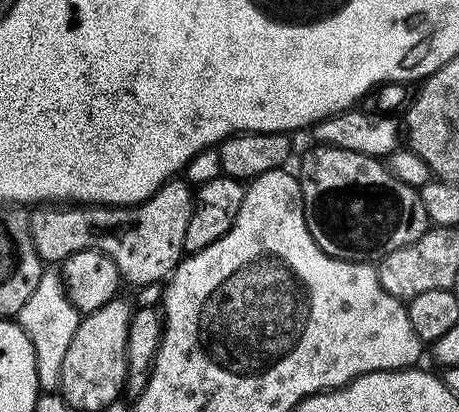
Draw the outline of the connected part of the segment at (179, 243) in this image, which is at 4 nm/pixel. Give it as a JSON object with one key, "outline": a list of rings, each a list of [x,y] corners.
{"outline":[[[175,177],[167,181],[163,187],[152,197],[148,197],[144,201],[132,204],[131,207],[107,207],[105,205],[38,205],[30,211],[30,224],[32,225],[32,243],[36,245],[36,253],[42,258],[43,264],[61,265],[72,253],[80,253],[84,249],[96,249],[100,253],[104,253],[108,257],[112,257],[112,261],[116,261],[116,269],[120,269],[123,280],[127,284],[131,283],[134,289],[147,286],[150,283],[162,283],[169,280],[170,275],[178,268],[178,264],[184,258],[184,233],[188,233],[188,221],[192,217],[192,209],[194,208],[195,192],[190,191],[190,187],[185,183],[185,178]]]}

